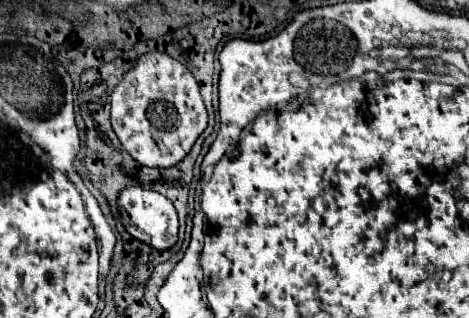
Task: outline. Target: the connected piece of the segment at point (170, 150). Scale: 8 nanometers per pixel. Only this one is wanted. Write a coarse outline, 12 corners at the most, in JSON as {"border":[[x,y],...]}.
{"border":[[145,53],[111,95],[141,165],[173,167],[209,115],[191,71]]}

